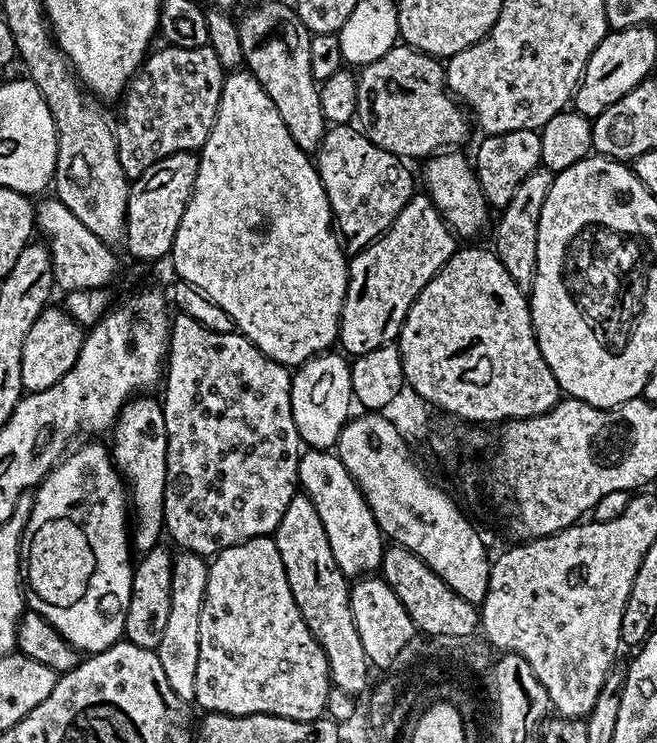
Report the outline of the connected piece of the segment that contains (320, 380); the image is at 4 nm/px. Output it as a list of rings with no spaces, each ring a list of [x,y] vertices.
[[[332,355],[314,356],[291,373],[290,406],[294,414],[294,426],[298,426],[300,439],[309,449],[331,449],[350,419],[348,407],[354,404],[349,361],[343,355]]]

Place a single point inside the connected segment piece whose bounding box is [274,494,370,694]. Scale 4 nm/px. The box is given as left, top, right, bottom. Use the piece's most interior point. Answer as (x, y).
(322, 593)

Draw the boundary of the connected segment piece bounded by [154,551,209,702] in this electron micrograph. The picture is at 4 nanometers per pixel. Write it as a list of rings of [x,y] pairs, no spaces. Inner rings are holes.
[[[181,551],[172,561],[172,593],[170,594],[170,619],[162,634],[162,642],[154,649],[162,662],[174,694],[192,702],[196,699],[194,682],[198,678],[198,622],[202,622],[202,602],[206,594],[209,561],[194,552]]]

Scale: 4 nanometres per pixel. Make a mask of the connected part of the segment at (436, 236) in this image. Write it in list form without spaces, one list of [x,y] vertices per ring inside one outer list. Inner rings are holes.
[[[427,194],[412,195],[406,206],[402,206],[398,218],[394,218],[392,225],[374,243],[367,248],[359,249],[353,255],[356,257],[351,257],[348,265],[346,298],[340,315],[339,347],[344,347],[343,351],[349,357],[355,358],[362,354],[370,354],[370,350],[378,350],[378,346],[383,344],[393,343],[399,337],[414,298],[418,298],[426,282],[430,282],[430,278],[434,278],[442,265],[456,253],[457,247],[457,237],[440,216],[432,197]]]

